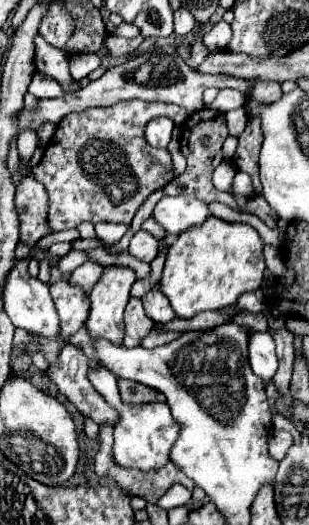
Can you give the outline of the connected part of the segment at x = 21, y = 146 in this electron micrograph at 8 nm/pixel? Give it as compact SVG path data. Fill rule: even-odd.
M27 129L21 131L21 135L17 137L17 149L19 149L21 159L29 163L33 151L37 149L37 135L35 135L31 129L29 129L29 131L27 131Z

